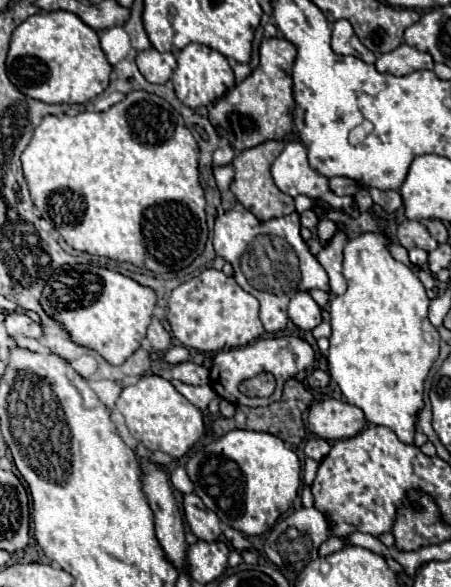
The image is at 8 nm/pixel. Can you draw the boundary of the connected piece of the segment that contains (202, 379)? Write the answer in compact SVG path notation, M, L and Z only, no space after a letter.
M184 361L172 367L172 377L188 385L204 385L208 383L208 369L192 361Z

